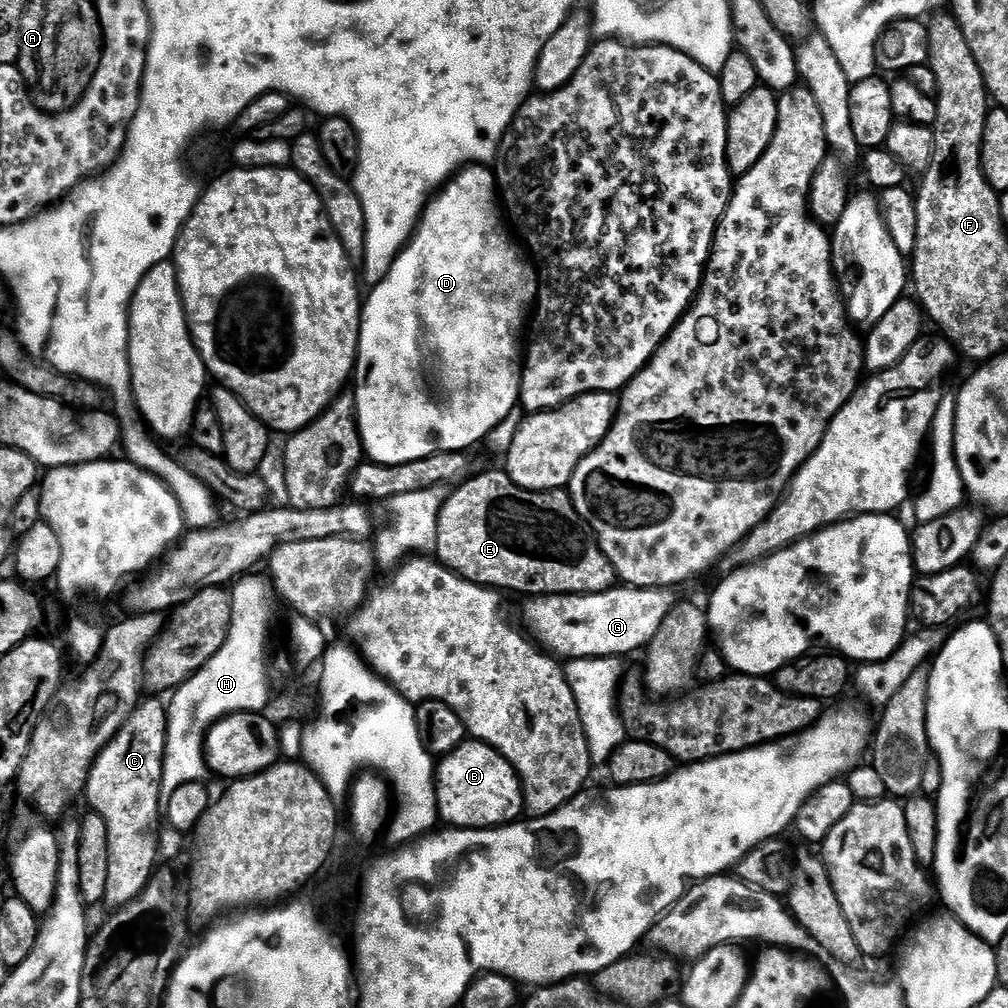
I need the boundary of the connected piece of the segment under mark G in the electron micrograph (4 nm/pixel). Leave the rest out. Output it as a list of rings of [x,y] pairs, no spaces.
[[[613,586],[606,592],[590,592],[587,596],[533,596],[525,599],[524,620],[528,623],[531,639],[541,649],[560,658],[590,660],[598,656],[624,658],[627,652],[647,649],[652,643],[658,626],[674,603],[667,591],[658,588],[634,588],[631,586]]]

